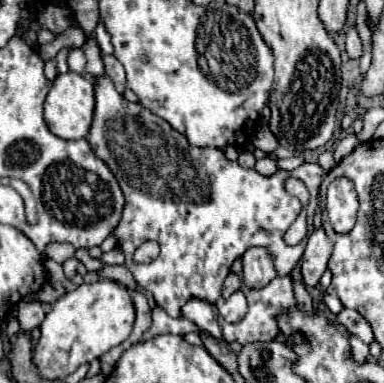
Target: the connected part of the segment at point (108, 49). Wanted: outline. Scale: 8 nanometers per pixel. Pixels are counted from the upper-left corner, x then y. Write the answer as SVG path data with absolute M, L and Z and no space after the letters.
M101 22L97 24L95 36L97 36L97 42L99 42L99 46L101 46L103 54L113 54L113 46L111 46L111 38L109 38L109 32L107 32L107 28L105 28Z

